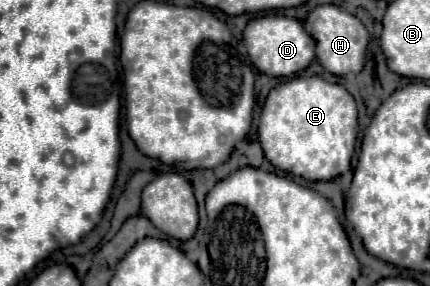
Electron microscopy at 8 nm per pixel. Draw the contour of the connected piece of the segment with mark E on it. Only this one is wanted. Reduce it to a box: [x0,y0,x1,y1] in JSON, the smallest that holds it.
[258,76,358,182]

